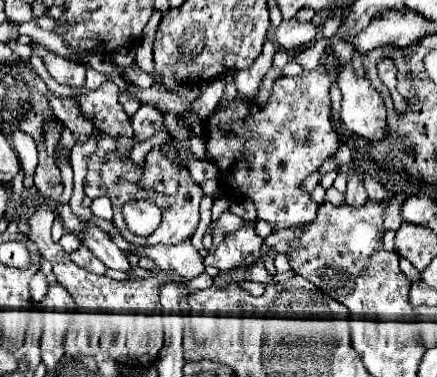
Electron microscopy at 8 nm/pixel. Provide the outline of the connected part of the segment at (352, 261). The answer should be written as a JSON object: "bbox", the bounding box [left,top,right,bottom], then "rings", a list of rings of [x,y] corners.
{"bbox":[290,190,416,320],"rings":[[[390,190],[390,198],[380,202],[368,200],[358,208],[348,204],[332,206],[330,202],[320,204],[316,220],[306,226],[304,236],[290,250],[292,270],[342,302],[356,318],[414,320],[404,316],[416,316],[408,298],[412,282],[398,268],[400,256],[382,248],[384,210],[392,198],[396,198],[394,190]]]}

